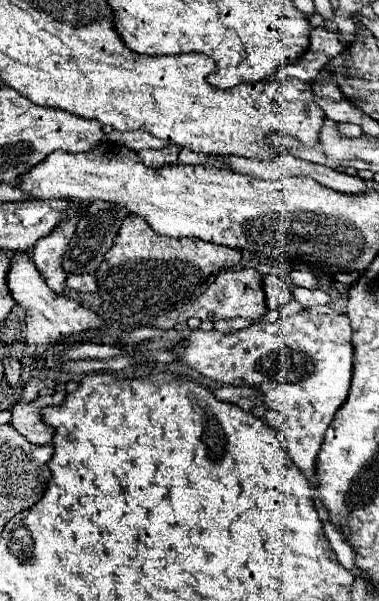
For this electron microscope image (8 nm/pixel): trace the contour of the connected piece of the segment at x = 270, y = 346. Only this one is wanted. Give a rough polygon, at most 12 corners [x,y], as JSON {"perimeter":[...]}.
{"perimeter":[[330,306],[222,334],[178,362],[252,386],[308,478],[348,396],[352,330]]}

